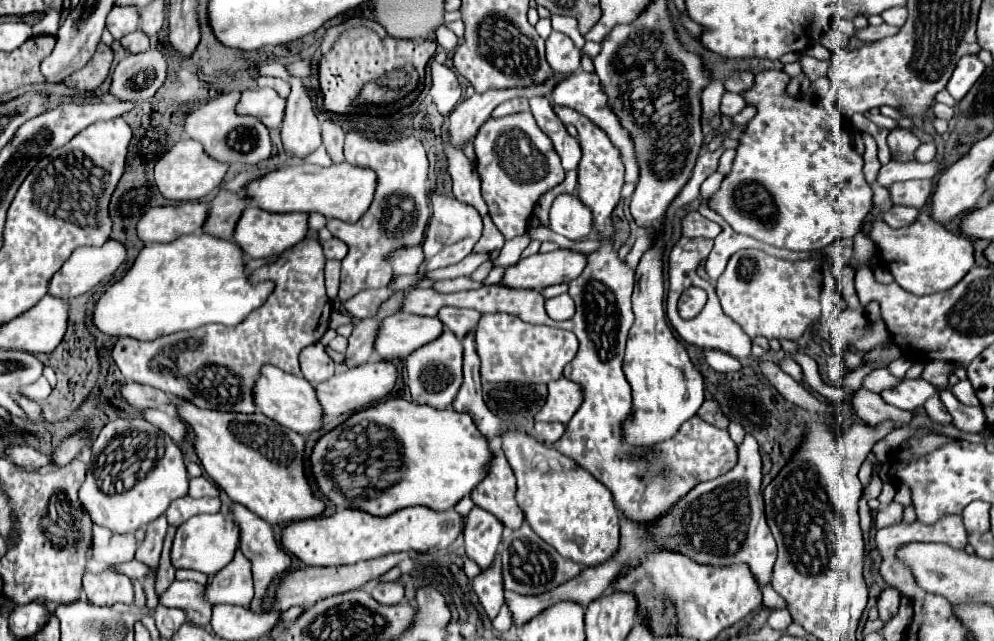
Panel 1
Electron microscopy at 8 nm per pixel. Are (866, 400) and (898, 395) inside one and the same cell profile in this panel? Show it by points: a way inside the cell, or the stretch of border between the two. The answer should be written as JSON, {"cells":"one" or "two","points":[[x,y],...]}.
{"cells":"two","points":[[880,394],[887,404],[896,406],[901,410],[914,412]]}

